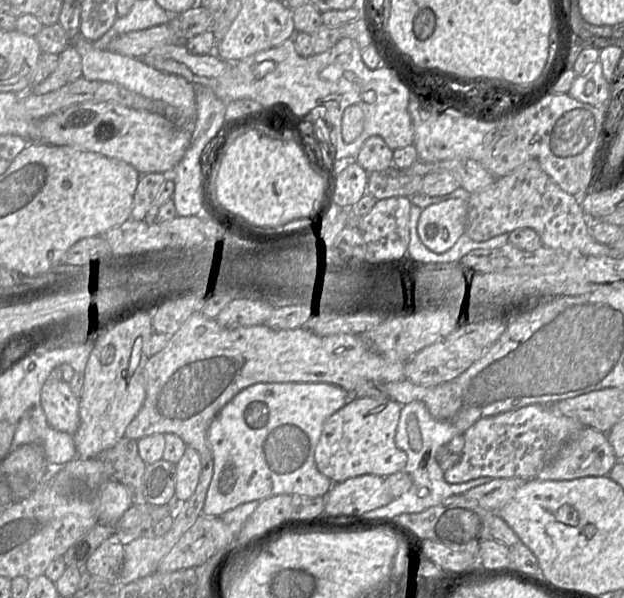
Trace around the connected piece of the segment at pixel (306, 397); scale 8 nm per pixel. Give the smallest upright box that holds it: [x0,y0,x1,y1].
[202,383,361,517]

